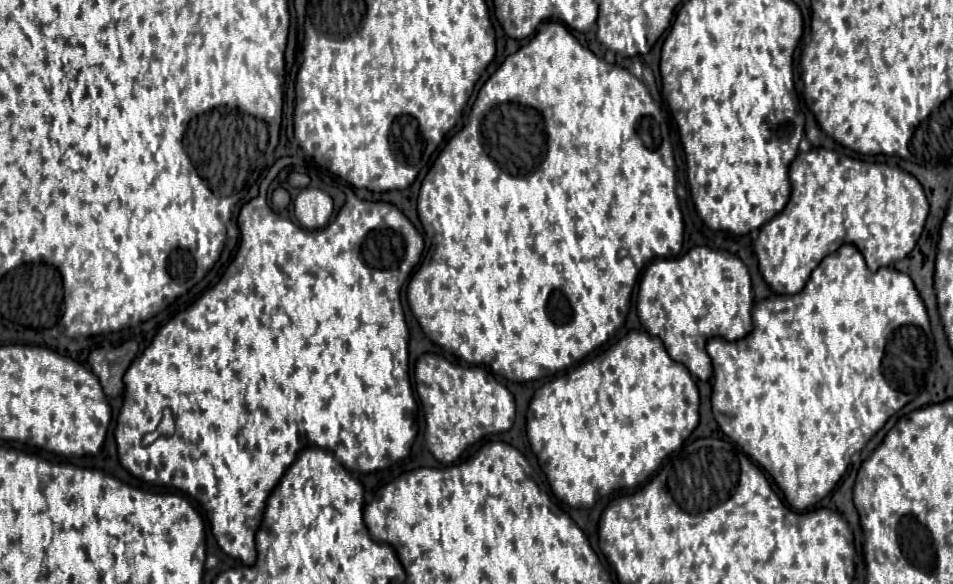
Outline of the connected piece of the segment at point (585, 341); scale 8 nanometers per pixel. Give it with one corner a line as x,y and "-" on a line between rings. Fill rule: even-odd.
547,22
543,24
543,30
539,30
531,40
529,44
525,44
523,48
519,48
515,54
507,56
505,62
497,68
497,72
483,84
483,88
479,90
479,96
473,104
473,110
469,114
469,122
447,142
447,146
441,150
439,158
435,160
433,168
427,172
423,184
421,184
421,192
419,192
419,204
417,204
417,210
419,210
419,220
421,220
421,226
431,242
429,246
429,252
425,256
425,260
421,262
419,270
413,274
409,286
407,286
407,300
409,300
409,306
411,306
411,312
415,314
415,318
419,320
423,332
439,346
443,346
445,350
453,352
457,358
469,362
469,364
477,364
477,366
485,366
489,372
493,372
495,376
501,376
505,380
511,380
511,382
529,382
529,380
541,380
541,378
553,378
557,374
561,374
563,370
569,370
573,366
577,366
579,362
583,362
585,356
589,356
593,350
597,350
599,346
603,346
605,342
609,342
615,332
623,326
625,322
625,314
627,314
627,308
629,308
629,298
631,298
631,292
633,292
633,286
641,274
641,270
645,268
645,262
649,258
675,258
679,256
681,248
683,248
683,216
681,212
657,212
655,206
679,206
677,204
677,196
675,196
675,174
673,174
673,154
671,154
671,144
669,144
669,126
667,126
667,120
663,118
663,112
661,108
653,102
649,90
645,88
643,82
639,82
633,74
629,74
625,68
611,68
605,60
597,58
591,50
583,48
577,38
569,32
567,26
563,26
561,22
-
555,126
561,126
563,132
557,132
-
621,250
627,250
627,256
621,258
619,252

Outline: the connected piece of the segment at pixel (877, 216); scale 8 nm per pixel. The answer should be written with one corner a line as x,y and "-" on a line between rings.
825,148
799,152
789,166
789,180
793,186
789,204
781,214
777,214
759,230
759,238
755,240
759,270
765,282
777,294
791,296
795,292
801,292
803,284
807,284
811,272
819,266
819,262
827,254
839,250
843,244
857,246
871,272
877,272
883,266
903,260
917,244
929,214
929,202
925,198
923,186
917,182
915,176
899,168
891,168
887,164
861,162

